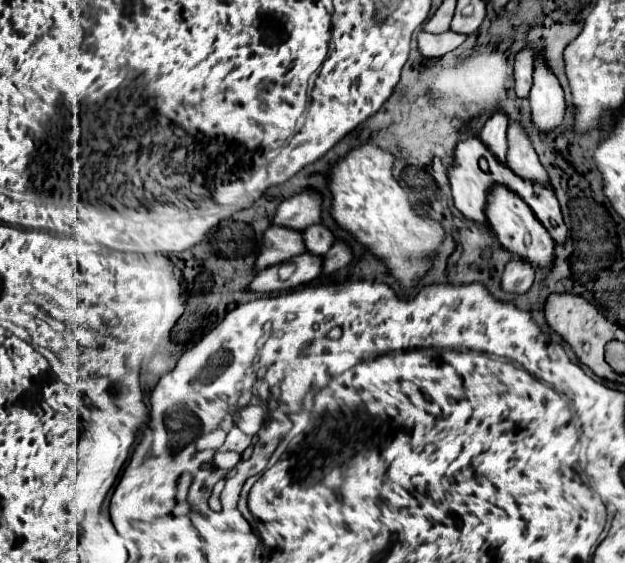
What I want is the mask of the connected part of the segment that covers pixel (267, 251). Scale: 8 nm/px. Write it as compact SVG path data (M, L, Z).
M271 225L263 233L263 245L255 259L255 271L259 273L271 265L289 261L291 257L297 257L303 251L305 251L305 245L303 245L301 231Z

